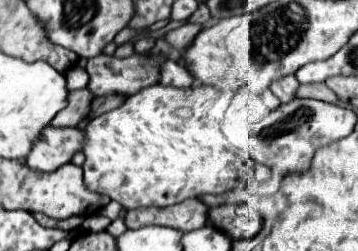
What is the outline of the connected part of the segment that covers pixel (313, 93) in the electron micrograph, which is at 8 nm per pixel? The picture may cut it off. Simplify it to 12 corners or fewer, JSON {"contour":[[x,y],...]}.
{"contour":[[324,83],[300,85],[294,99],[338,103]]}

